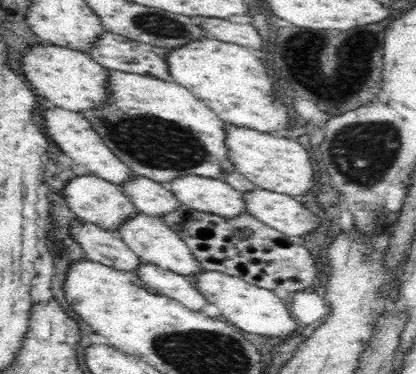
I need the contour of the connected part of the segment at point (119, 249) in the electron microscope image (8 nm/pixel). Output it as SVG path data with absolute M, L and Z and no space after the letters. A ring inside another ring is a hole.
M70 222L69 232L81 246L85 259L128 272L138 271L141 261L116 231L106 231L92 223Z

